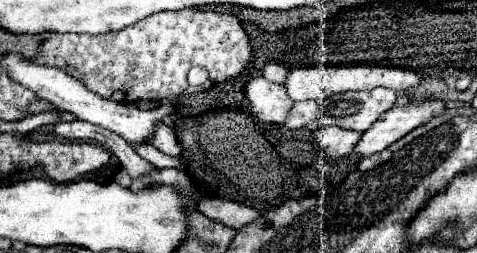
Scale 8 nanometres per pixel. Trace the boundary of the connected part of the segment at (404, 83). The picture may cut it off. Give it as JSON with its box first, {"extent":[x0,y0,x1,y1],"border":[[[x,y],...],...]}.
{"extent":[285,64,421,104],"border":[[[358,64],[350,66],[313,66],[313,68],[293,68],[285,78],[285,90],[293,102],[314,100],[321,104],[323,100],[336,98],[336,94],[349,92],[349,90],[373,90],[377,86],[391,88],[403,92],[415,84],[419,84],[421,76],[403,68],[387,68],[387,66]]]}

